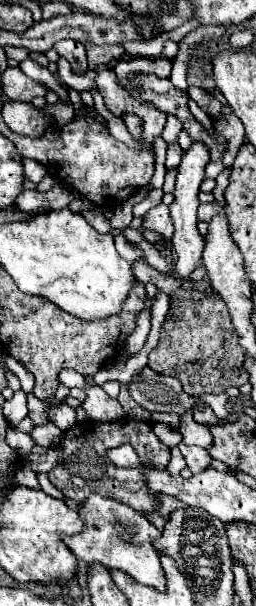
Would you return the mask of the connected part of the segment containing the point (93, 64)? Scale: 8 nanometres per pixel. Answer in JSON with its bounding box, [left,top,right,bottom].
[83,42,125,70]

